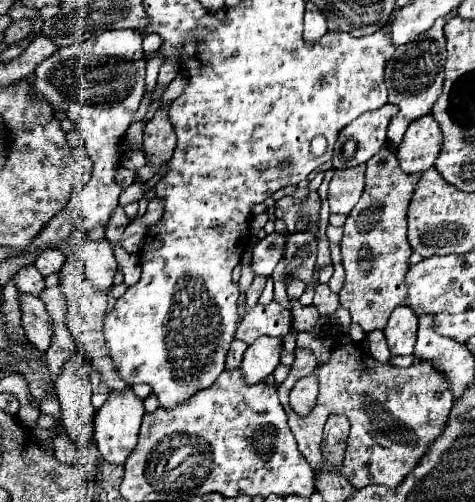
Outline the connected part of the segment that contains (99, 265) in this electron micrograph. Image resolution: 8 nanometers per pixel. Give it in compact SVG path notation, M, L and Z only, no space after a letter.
M102 240L98 244L88 242L80 250L80 258L84 262L84 272L88 282L100 292L108 292L112 288L112 278L116 274L116 260L110 248L108 240Z

